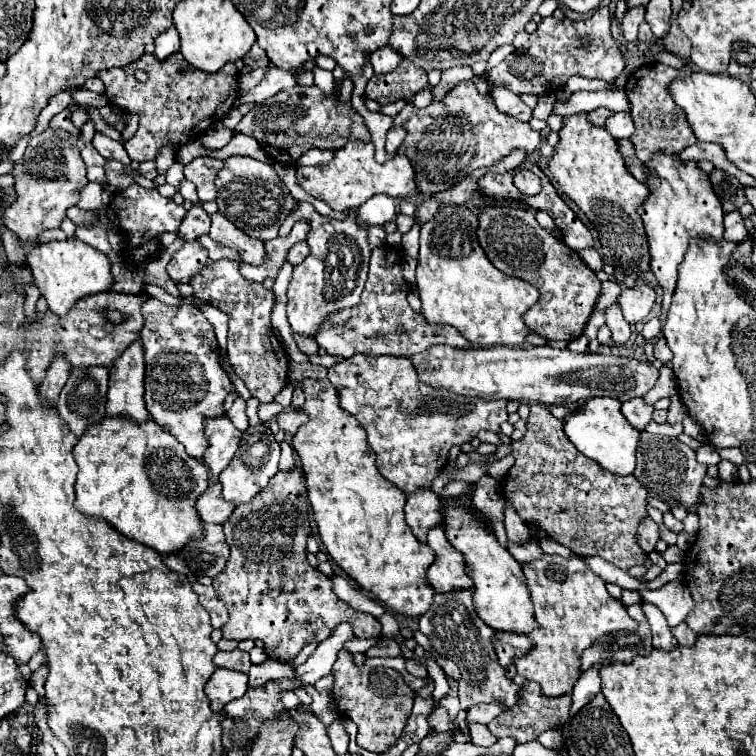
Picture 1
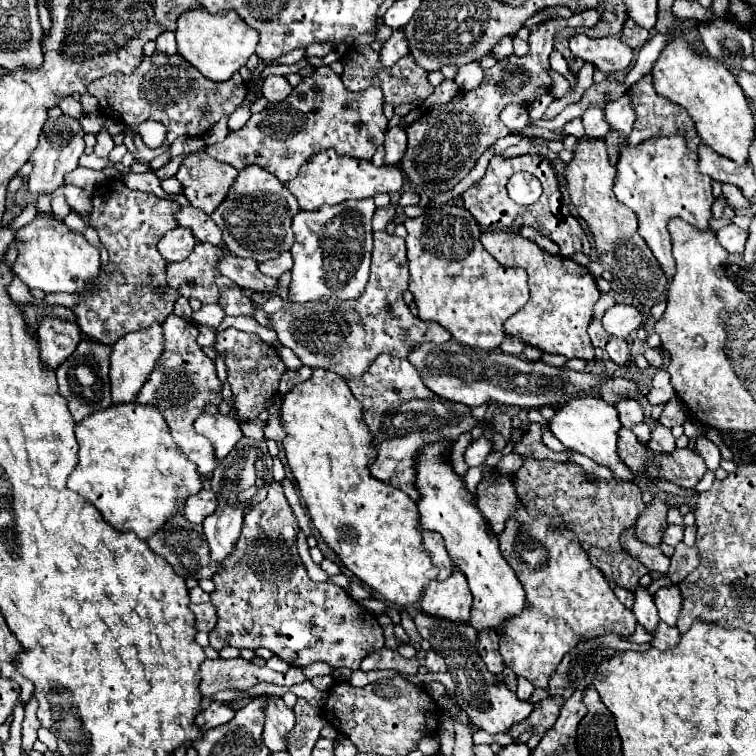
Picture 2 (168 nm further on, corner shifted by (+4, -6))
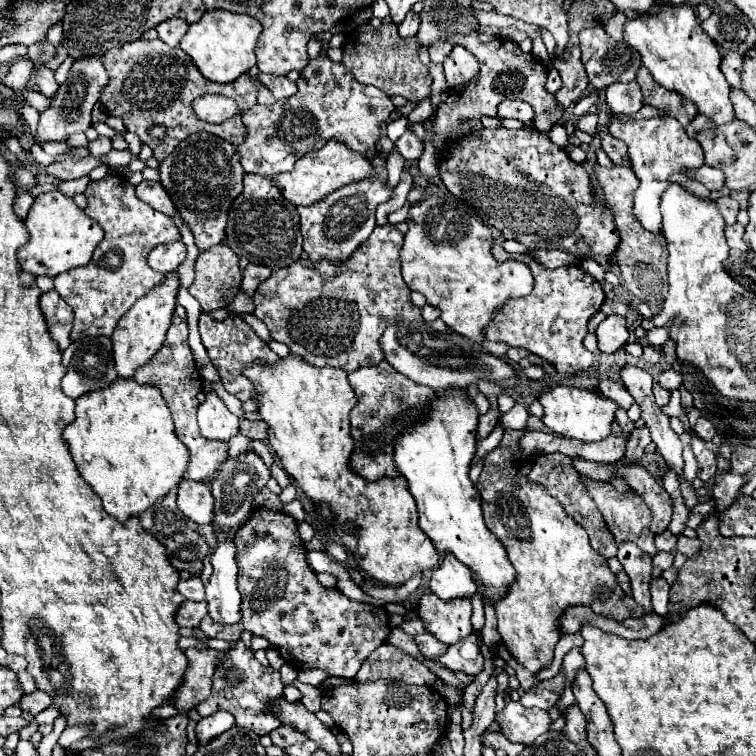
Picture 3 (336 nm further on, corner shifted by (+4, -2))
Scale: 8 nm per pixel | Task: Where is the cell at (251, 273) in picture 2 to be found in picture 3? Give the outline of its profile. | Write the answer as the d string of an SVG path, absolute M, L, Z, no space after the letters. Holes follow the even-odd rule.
M386 224L386 226L376 226L374 232L368 236L368 240L350 256L350 260L346 260L344 264L328 264L328 262L320 262L316 264L316 268L308 262L308 260L298 260L290 266L284 266L284 268L278 268L270 274L270 278L266 278L254 292L254 304L256 304L256 310L254 314L268 326L270 330L270 336L276 340L276 342L284 342L292 354L300 356L302 360L306 360L308 364L312 366L334 366L334 368L340 368L340 370L346 370L346 372L354 372L362 366L376 366L378 362L384 360L384 352L382 352L382 346L380 346L380 336L384 334L384 330L392 324L396 324L401 320L416 320L416 306L414 306L410 300L411 290L406 288L404 280L402 280L402 272L400 272L400 250L402 250L402 238L404 234L392 226L392 224Z

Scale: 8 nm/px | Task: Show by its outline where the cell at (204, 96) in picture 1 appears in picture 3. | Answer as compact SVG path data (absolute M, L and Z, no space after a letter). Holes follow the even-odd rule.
M160 38L136 40L132 44L124 44L124 48L120 48L120 50L106 52L102 56L102 64L104 64L110 80L108 80L106 88L102 88L100 102L106 106L106 112L110 116L120 116L124 120L126 130L134 132L142 144L148 144L154 150L154 158L158 162L162 162L186 136L190 136L194 132L208 130L208 133L220 136L224 140L232 142L234 146L238 146L244 140L244 124L242 124L240 114L222 124L210 124L198 120L190 104L194 98L214 92L214 94L222 94L222 96L236 100L240 112L244 112L246 108L252 108L256 104L256 90L254 90L254 84L250 82L248 74L244 74L228 84L214 84L198 72L198 68L192 64L192 60L180 48L170 48ZM152 124L166 126L168 132L166 132L164 140L150 140L146 130Z

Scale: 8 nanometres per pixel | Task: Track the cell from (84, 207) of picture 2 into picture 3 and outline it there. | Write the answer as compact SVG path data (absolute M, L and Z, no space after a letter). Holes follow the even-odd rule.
M96 156L84 158L84 160L68 158L68 160L64 160L62 164L50 164L50 166L46 168L46 172L52 174L56 180L62 180L62 182L66 182L66 180L76 180L76 178L86 176L86 174L98 164L96 160L98 160Z

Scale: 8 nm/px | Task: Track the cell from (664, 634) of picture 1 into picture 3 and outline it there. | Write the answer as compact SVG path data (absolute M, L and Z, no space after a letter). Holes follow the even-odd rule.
M618 544L618 556L620 564L624 566L626 574L630 576L632 584L632 596L644 612L652 612L652 600L650 600L650 574L652 564L650 556L644 556L636 544Z

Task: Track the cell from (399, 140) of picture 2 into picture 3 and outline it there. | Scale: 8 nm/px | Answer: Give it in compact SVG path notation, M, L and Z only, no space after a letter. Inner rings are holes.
M406 130L406 134L400 136L400 138L394 142L394 146L396 146L396 150L398 150L406 160L418 160L418 158L422 156L422 152L424 152L422 140L420 140L414 132L410 132L410 130Z

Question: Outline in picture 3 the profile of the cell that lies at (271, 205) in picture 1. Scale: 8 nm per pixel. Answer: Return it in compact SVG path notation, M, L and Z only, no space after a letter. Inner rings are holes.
M244 174L244 190L232 202L226 226L226 244L250 262L270 266L272 270L296 262L302 254L302 234L296 206L286 200L274 178Z

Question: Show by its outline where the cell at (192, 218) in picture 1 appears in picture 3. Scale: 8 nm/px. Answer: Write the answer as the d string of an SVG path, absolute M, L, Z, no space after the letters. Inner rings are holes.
M182 240L176 242L168 242L168 244L158 244L150 256L148 256L148 264L158 270L158 272L172 272L176 270L186 258L186 246Z

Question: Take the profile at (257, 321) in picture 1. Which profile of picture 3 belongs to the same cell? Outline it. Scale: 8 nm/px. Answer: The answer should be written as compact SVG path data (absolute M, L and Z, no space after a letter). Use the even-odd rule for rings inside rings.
M200 314L200 336L202 336L202 344L206 346L208 350L208 356L214 364L214 368L218 370L220 378L222 378L222 384L224 388L234 394L238 400L246 402L250 398L256 396L256 390L254 390L254 384L252 380L248 380L244 376L244 370L250 368L254 362L260 362L264 366L274 366L280 356L274 354L266 342L262 342L254 330L240 318L240 316L232 316L232 318L226 318L224 322L214 322L210 318L210 314Z

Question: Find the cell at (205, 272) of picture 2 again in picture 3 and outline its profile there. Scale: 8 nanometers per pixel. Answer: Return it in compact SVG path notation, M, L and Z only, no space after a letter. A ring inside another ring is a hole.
M226 244L200 252L194 272L196 278L188 292L200 302L202 312L226 308L240 290L242 272L238 268L238 256Z

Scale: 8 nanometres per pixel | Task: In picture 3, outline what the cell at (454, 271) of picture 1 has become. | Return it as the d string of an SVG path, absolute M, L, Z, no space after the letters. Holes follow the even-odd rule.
M428 196L416 206L410 206L410 218L408 218L408 232L404 236L404 246L400 252L402 262L402 276L410 290L416 290L424 294L426 302L434 308L438 308L442 314L440 318L458 334L464 338L470 338L472 342L482 344L484 342L484 328L490 324L494 314L506 304L510 298L522 298L532 292L532 272L526 264L508 260L498 262L490 254L490 246L494 242L490 228L474 214L468 214L470 208L462 204L456 198L438 198Z

